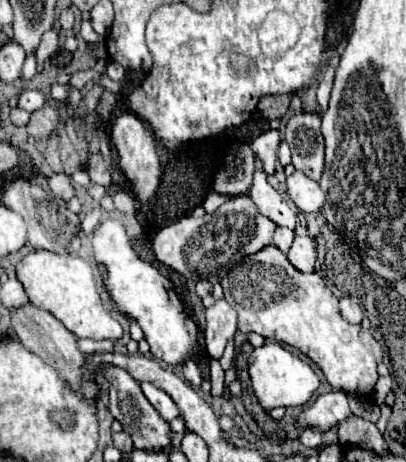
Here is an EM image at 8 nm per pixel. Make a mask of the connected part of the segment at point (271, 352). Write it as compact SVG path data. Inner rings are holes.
M265 343L255 349L249 357L249 375L253 383L253 391L259 399L259 405L269 411L275 407L297 407L305 405L313 393L319 389L319 377L311 369L311 365L297 355L285 351L279 343Z

